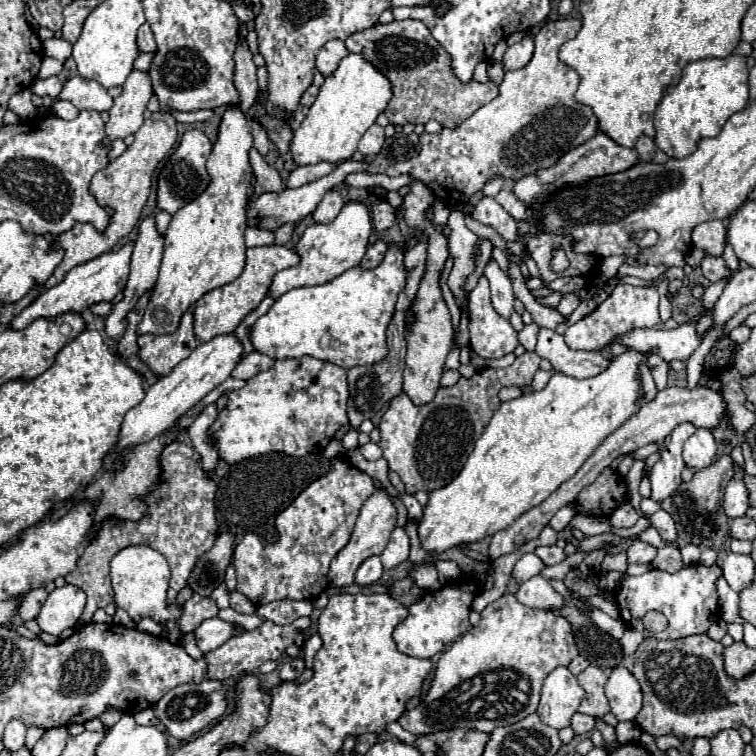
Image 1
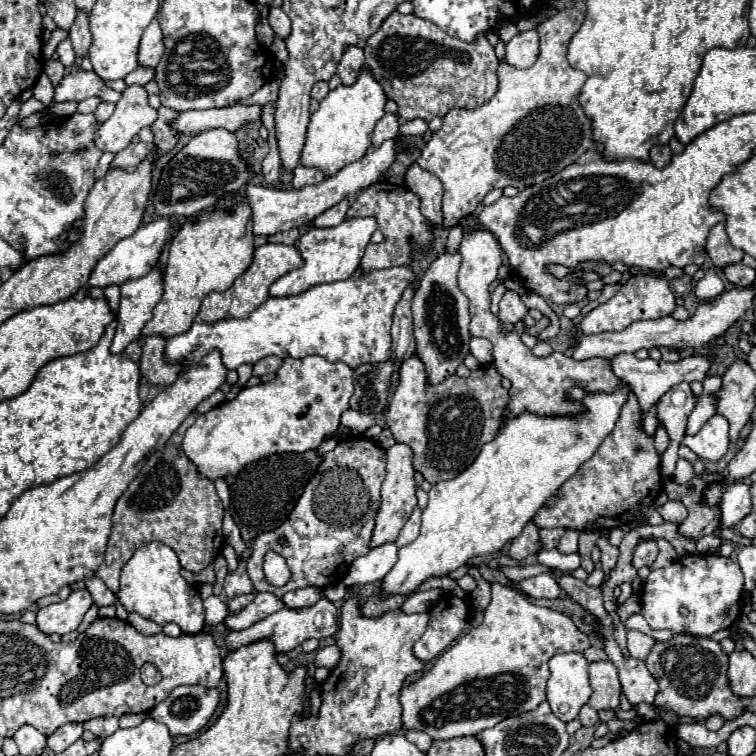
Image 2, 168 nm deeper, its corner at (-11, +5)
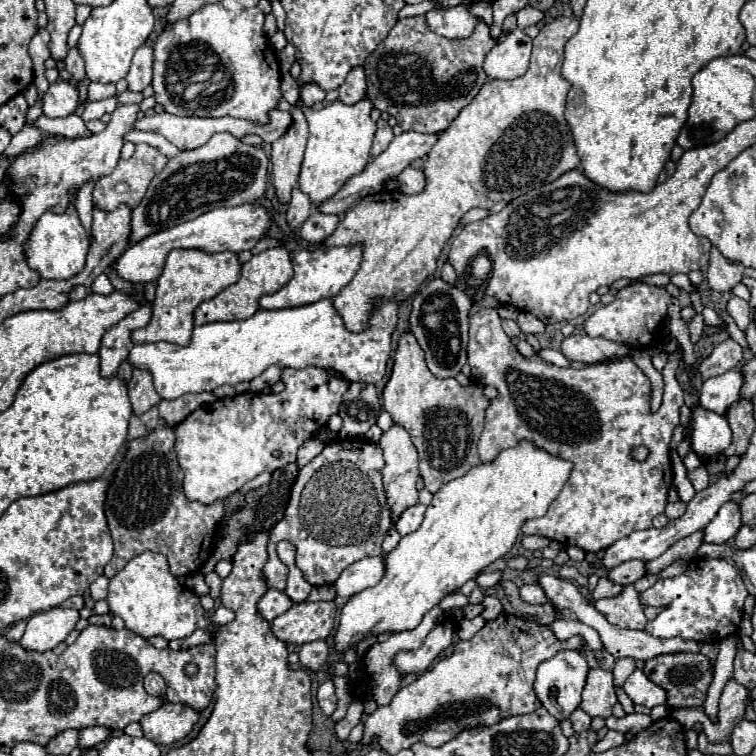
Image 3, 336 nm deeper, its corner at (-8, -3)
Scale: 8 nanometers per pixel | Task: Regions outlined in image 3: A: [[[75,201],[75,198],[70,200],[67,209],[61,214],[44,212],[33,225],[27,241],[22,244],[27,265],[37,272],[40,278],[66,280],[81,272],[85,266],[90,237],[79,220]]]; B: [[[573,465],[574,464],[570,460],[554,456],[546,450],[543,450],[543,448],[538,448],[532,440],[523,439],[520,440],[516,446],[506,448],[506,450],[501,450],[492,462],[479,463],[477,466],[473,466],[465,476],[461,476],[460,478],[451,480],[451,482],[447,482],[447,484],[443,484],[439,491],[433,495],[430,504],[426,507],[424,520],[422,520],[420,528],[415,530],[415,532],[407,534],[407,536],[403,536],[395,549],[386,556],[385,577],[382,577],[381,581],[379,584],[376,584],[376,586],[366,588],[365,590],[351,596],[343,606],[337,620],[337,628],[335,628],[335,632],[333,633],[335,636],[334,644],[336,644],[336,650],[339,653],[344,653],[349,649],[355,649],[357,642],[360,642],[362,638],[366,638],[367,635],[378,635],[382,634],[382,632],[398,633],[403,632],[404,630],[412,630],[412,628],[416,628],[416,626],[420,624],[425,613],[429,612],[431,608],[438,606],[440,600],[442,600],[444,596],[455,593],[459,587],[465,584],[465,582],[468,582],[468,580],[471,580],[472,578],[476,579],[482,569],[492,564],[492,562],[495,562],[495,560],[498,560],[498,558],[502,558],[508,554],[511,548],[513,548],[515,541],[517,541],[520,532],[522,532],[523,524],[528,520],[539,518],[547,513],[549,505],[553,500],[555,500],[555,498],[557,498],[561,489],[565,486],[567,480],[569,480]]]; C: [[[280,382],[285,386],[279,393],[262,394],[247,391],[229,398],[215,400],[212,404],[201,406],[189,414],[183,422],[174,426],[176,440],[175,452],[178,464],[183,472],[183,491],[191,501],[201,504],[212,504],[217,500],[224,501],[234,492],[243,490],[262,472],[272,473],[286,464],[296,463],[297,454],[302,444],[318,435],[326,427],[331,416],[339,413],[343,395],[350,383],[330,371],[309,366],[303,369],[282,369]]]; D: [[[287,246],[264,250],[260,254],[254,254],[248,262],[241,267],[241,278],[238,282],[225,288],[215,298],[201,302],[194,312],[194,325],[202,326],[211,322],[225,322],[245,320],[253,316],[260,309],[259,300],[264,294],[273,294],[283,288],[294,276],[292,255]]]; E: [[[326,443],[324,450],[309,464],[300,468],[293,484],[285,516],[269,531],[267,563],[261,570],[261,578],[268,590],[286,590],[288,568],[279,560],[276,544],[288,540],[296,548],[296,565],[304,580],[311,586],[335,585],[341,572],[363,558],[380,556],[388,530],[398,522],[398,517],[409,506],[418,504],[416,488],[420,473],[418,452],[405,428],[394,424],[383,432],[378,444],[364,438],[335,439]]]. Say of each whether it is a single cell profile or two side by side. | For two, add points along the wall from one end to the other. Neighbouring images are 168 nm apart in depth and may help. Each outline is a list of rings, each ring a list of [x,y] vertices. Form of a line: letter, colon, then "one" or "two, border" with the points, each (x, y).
A: one
B: one
C: one
D: one
E: two, border (378, 444), (383, 456), (381, 483), (390, 512), (390, 521), (393, 525)

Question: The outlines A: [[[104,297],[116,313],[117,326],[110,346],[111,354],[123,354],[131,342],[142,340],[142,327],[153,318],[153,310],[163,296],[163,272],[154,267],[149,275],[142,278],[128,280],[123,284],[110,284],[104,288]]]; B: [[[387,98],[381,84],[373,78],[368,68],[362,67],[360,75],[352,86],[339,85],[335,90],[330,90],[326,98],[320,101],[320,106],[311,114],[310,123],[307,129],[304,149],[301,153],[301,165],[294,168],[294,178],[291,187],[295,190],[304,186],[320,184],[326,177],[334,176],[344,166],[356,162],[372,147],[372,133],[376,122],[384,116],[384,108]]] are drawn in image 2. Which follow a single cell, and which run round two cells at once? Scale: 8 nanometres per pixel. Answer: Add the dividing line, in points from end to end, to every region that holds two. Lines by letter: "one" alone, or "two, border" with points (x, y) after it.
A: two, border (119, 285), (120, 297), (116, 313)
B: two, border (301, 165), (317, 167), (326, 176)

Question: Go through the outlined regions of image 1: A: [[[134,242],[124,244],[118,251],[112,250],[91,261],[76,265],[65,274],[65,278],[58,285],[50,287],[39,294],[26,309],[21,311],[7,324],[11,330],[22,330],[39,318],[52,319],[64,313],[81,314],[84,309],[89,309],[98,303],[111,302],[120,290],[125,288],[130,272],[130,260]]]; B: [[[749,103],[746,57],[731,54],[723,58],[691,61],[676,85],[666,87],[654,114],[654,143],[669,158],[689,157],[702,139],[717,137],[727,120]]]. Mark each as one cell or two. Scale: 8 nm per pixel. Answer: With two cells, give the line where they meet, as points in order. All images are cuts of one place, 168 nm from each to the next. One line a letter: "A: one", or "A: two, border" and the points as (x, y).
A: one
B: one

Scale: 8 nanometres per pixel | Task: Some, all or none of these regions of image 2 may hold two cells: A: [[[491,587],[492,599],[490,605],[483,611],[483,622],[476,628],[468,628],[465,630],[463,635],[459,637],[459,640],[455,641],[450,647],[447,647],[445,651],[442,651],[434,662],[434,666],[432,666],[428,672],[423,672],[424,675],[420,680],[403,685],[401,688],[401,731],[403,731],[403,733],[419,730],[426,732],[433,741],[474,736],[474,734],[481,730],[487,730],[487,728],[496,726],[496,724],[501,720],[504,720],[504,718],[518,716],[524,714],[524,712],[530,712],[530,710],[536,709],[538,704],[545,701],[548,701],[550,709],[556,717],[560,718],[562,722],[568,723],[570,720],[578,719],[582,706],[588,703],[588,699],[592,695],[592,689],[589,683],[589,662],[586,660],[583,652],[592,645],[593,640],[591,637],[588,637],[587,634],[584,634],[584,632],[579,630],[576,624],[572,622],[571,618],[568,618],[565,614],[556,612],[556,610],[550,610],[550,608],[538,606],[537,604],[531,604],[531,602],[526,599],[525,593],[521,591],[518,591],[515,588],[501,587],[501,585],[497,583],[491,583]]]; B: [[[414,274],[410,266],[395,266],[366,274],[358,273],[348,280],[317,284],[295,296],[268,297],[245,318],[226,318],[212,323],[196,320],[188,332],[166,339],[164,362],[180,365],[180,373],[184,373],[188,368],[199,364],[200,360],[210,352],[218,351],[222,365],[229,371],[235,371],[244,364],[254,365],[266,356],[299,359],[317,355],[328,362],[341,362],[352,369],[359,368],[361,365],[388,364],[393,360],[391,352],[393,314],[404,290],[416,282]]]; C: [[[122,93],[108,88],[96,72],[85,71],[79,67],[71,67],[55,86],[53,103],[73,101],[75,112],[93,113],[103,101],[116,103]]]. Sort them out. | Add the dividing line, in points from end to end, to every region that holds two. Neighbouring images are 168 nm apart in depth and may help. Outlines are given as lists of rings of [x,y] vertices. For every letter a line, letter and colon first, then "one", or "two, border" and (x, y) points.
A: two, border (582, 653), (579, 651), (556, 653), (547, 662), (548, 677), (545, 683), (547, 700)
B: one
C: two, border (103, 100), (97, 95), (92, 95), (74, 104)

